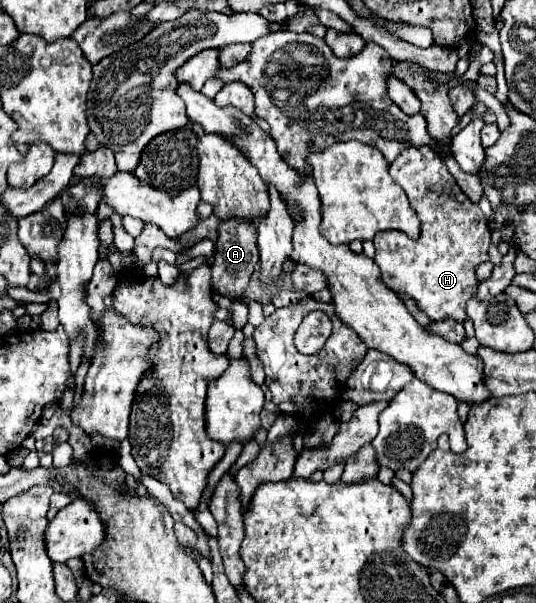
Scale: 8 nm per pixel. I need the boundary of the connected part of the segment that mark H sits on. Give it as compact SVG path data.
M407 147L393 163L389 163L389 175L405 189L411 207L417 211L417 217L421 219L421 237L413 241L401 231L383 231L375 235L375 263L381 269L381 281L395 293L411 297L417 307L425 311L433 321L455 319L461 323L467 317L465 303L473 297L473 291L477 291L475 269L489 259L487 251L491 243L491 233L487 231L485 215L481 213L479 205L471 203L467 195L459 189L443 159L431 147Z

